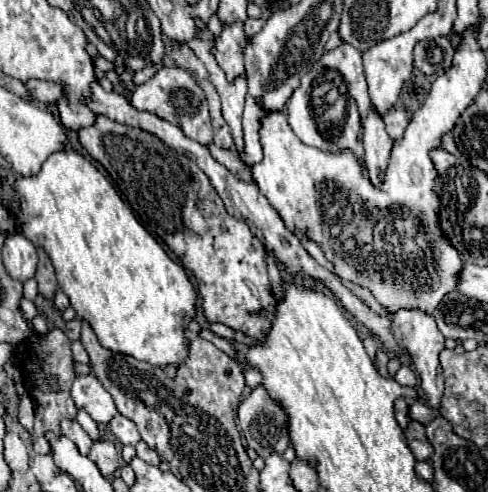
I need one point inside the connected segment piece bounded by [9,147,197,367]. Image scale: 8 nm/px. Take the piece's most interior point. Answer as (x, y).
(118, 277)

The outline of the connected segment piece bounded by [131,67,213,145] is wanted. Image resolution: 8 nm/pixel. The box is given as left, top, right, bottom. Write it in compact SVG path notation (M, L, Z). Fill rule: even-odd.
M161 67L147 83L137 85L131 103L141 111L151 111L167 121L177 123L177 127L181 127L181 131L187 137L195 139L201 145L209 145L213 141L213 129L211 129L211 117L209 117L205 93L195 83L195 79L181 67Z

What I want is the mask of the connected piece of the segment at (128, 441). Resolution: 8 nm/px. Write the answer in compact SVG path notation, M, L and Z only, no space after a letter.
M123 415L113 417L113 421L109 423L109 429L113 431L113 435L117 437L117 441L121 441L123 445L137 445L141 441L141 435L137 431L137 427L133 425L133 421L129 421Z

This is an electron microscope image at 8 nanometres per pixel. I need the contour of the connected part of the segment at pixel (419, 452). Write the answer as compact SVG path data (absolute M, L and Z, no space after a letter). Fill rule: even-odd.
M411 421L409 427L405 429L405 435L407 435L409 447L413 449L417 461L429 461L435 449L433 449L433 445L429 443L429 439L425 435L425 427L417 421Z

